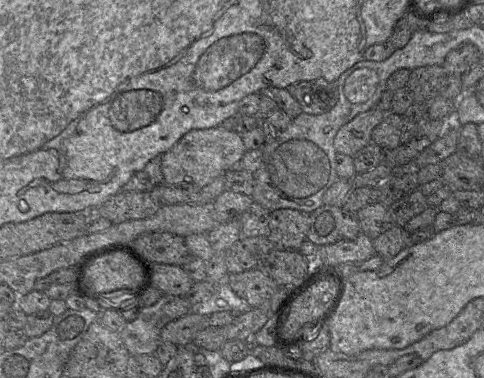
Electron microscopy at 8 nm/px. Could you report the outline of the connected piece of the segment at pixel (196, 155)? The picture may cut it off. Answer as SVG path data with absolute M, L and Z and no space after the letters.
M221 126L192 130L161 157L162 183L194 184L203 188L220 175L237 167L246 152L242 137Z

